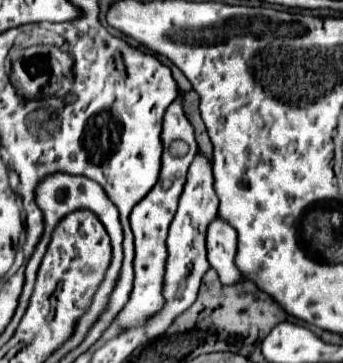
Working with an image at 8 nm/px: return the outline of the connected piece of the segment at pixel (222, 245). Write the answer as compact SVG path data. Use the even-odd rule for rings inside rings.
M215 216L208 227L206 248L210 266L216 270L223 285L239 284L247 280L245 274L235 264L237 232L221 216Z

